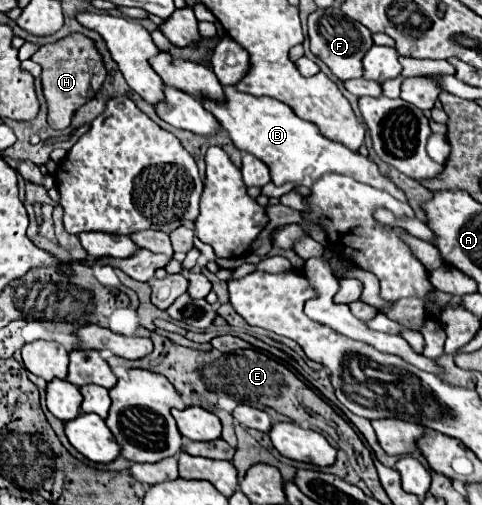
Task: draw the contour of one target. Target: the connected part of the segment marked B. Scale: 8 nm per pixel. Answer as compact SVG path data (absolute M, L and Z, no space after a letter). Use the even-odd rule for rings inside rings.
M224 87L224 101L216 103L212 99L202 97L202 105L216 117L220 127L230 135L232 143L240 151L248 151L260 161L264 161L270 167L272 183L294 183L294 185L310 185L316 179L320 179L326 173L340 173L350 175L360 183L368 183L372 187L378 187L382 191L388 191L390 195L396 195L396 199L406 201L404 193L384 175L380 175L378 167L360 153L348 151L340 143L332 143L330 139L324 139L312 123L304 123L292 109L288 109L278 99L256 99L248 93L236 91L236 87Z

